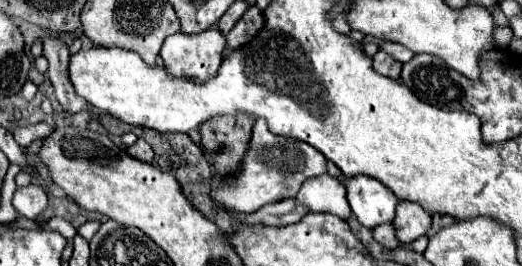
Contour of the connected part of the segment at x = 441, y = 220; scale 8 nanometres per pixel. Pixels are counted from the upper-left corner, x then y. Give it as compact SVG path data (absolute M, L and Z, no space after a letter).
M435 213L433 215L433 227L429 229L429 233L427 233L427 237L433 237L441 227L447 227L447 225L451 225L451 223L455 223L455 217L451 217L451 215L441 215L441 213Z

